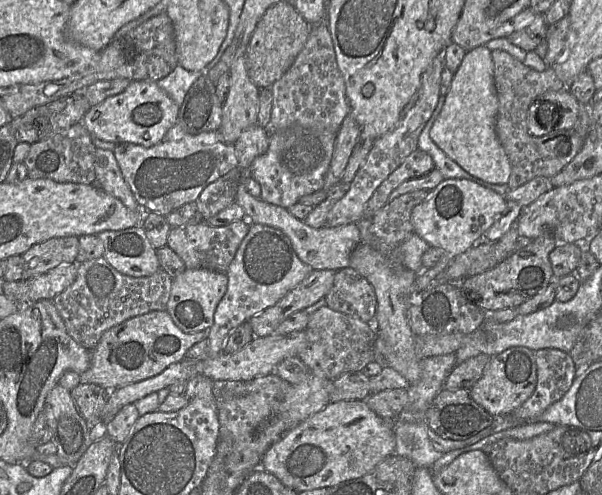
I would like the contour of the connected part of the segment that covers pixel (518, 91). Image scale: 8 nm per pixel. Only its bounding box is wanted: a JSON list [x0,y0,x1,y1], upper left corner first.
[491,50,585,190]

